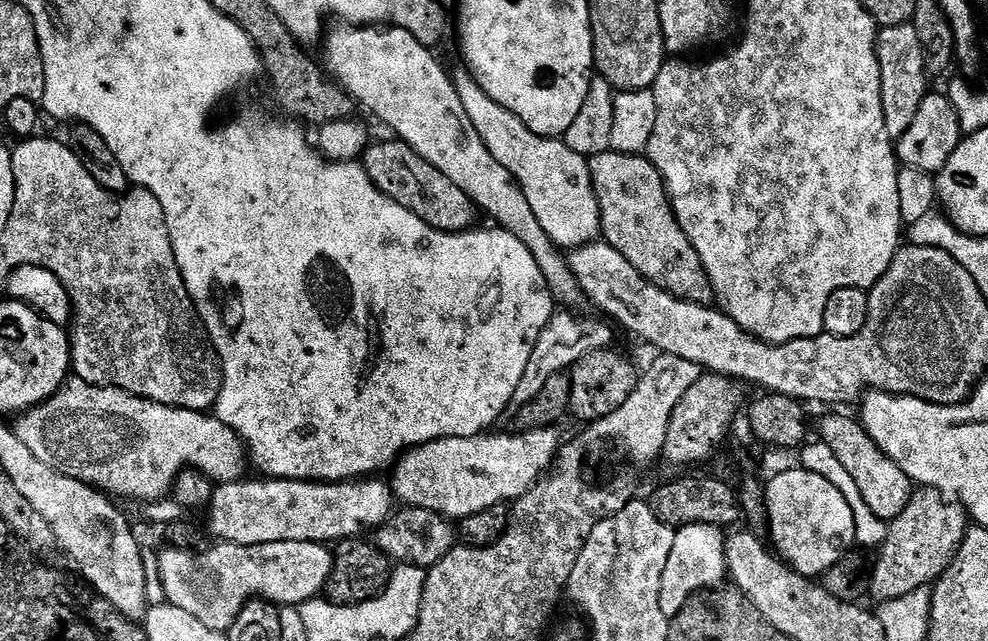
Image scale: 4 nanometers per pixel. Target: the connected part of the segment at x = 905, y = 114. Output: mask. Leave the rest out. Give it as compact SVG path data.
M913 24L880 28L876 34L876 57L882 70L882 114L886 118L886 134L895 142L914 122L918 106L929 95L930 77L924 66L924 47Z

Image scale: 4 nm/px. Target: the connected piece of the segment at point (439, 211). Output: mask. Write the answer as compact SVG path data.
M399 138L380 140L369 143L362 155L362 163L370 182L386 198L406 206L410 214L422 218L432 228L443 232L466 232L477 227L478 209L476 203L458 190L438 166L430 166L426 158L422 158L408 144Z

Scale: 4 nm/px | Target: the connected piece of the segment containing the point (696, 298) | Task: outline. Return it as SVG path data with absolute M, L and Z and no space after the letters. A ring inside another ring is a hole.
M611 150L591 157L588 160L590 174L593 178L593 188L596 191L598 210L601 212L601 228L603 243L609 244L638 274L642 274L654 286L663 292L668 292L680 300L688 300L691 304L713 303L712 284L708 281L706 270L698 258L698 250L686 238L682 226L678 226L678 218L672 209L672 202L668 199L668 189L664 186L662 174L652 165L647 155L631 156Z

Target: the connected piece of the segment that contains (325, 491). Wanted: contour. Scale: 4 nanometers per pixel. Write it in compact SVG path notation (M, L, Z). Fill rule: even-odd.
M241 478L232 480L228 484L219 485L213 491L212 501L208 504L206 515L208 515L207 531L216 535L217 541L225 544L241 544L242 546L262 546L266 542L314 542L315 544L331 545L333 542L341 540L350 540L353 538L363 537L365 534L375 533L377 528L382 527L392 515L394 511L394 497L391 487L387 483L384 484L380 478L364 478L359 482L313 482L310 480L281 480L279 478L256 478L260 480L248 480L249 478Z

